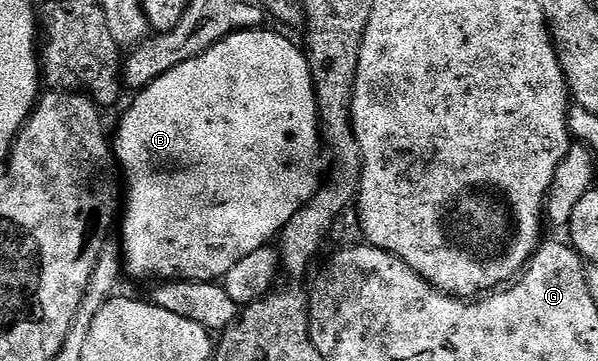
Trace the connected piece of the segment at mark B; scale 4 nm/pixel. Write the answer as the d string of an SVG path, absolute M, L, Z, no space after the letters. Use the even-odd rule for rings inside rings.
M261 30L232 32L226 40L220 40L214 48L208 48L201 56L191 58L187 62L183 62L179 66L167 70L167 74L163 74L155 82L151 82L147 87L140 89L140 91L134 95L137 97L134 98L133 105L126 110L125 117L122 118L121 125L117 128L117 136L115 132L115 139L112 141L112 145L120 171L123 173L124 183L127 185L127 195L123 200L123 216L125 212L125 248L123 247L123 264L127 269L128 275L130 272L133 276L158 276L156 279L161 282L168 282L171 280L220 281L231 270L231 266L235 266L243 258L247 258L247 254L255 254L255 250L272 245L274 241L280 237L282 230L291 222L291 218L295 218L295 214L300 208L307 202L311 202L313 195L320 189L323 183L323 168L321 172L321 164L317 159L320 158L321 152L323 156L323 137L321 135L321 118L317 115L317 95L313 89L313 75L309 69L309 57L305 55L304 51L302 51L298 45L296 48L287 37L280 36L277 32L257 31Z

